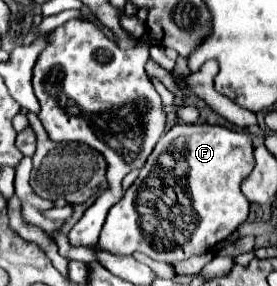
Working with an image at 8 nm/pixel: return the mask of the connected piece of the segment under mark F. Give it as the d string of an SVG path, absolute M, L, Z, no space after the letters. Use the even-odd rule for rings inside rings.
M177 124L153 148L147 164L141 168L133 186L109 210L99 236L99 250L129 256L143 252L157 262L175 262L191 254L203 254L229 238L249 216L249 200L241 194L241 182L255 166L251 136L241 130L209 124Z

